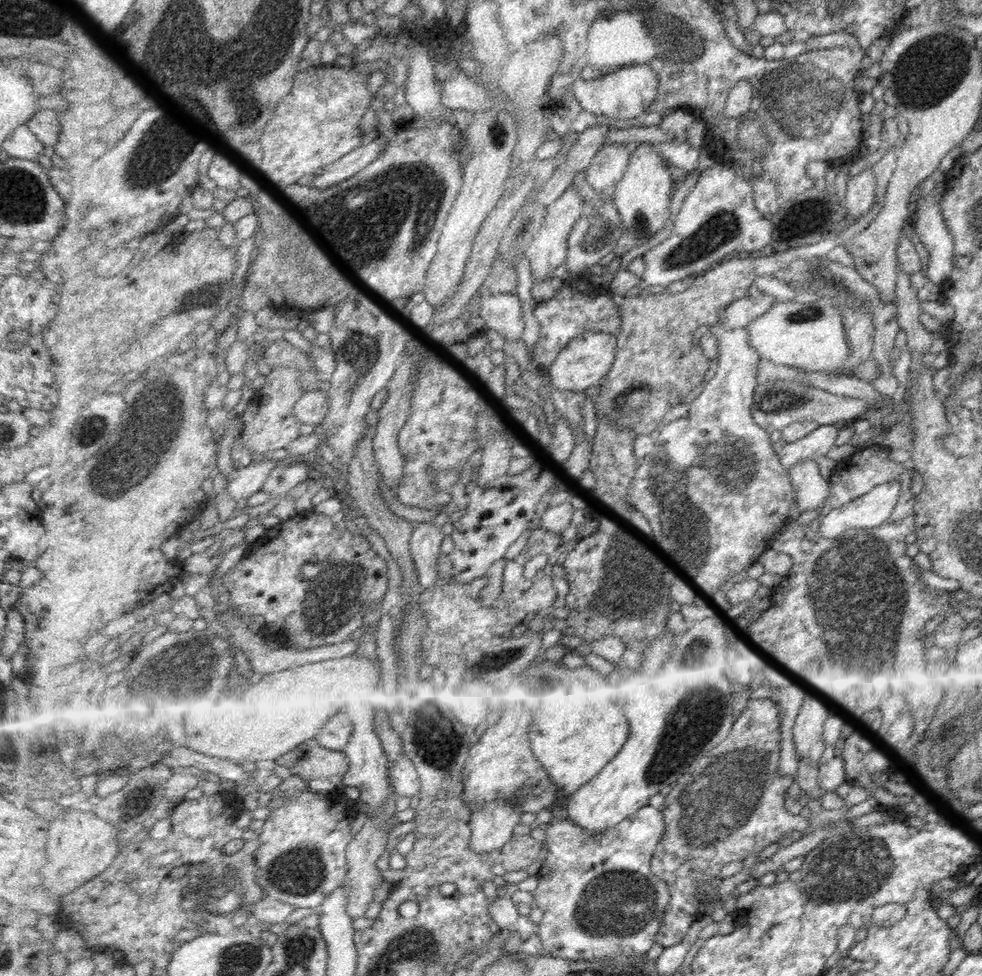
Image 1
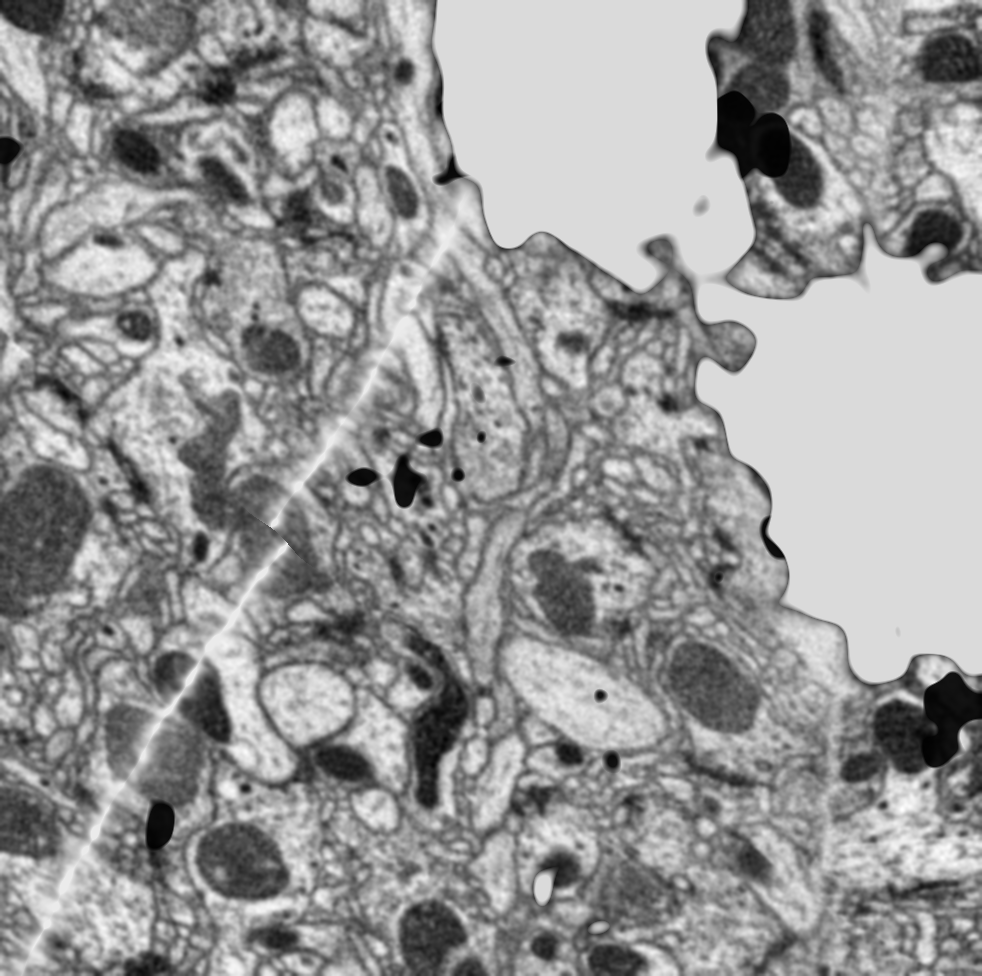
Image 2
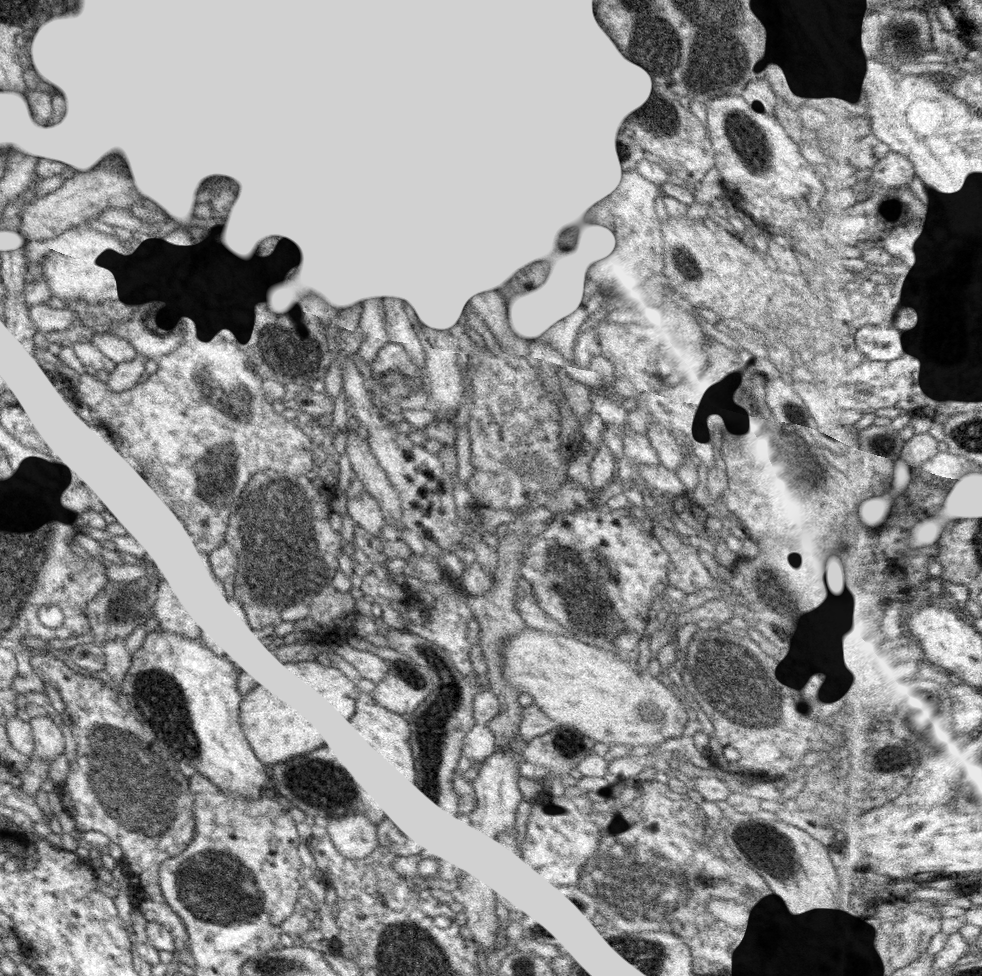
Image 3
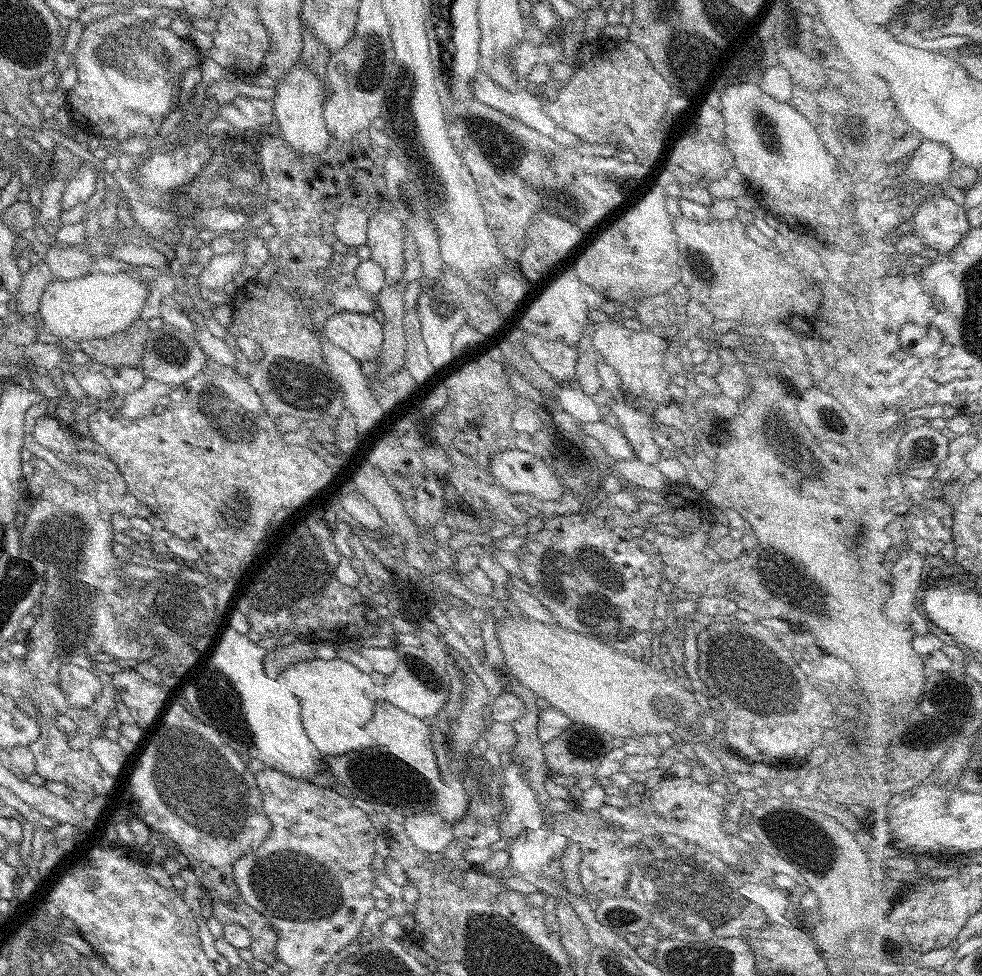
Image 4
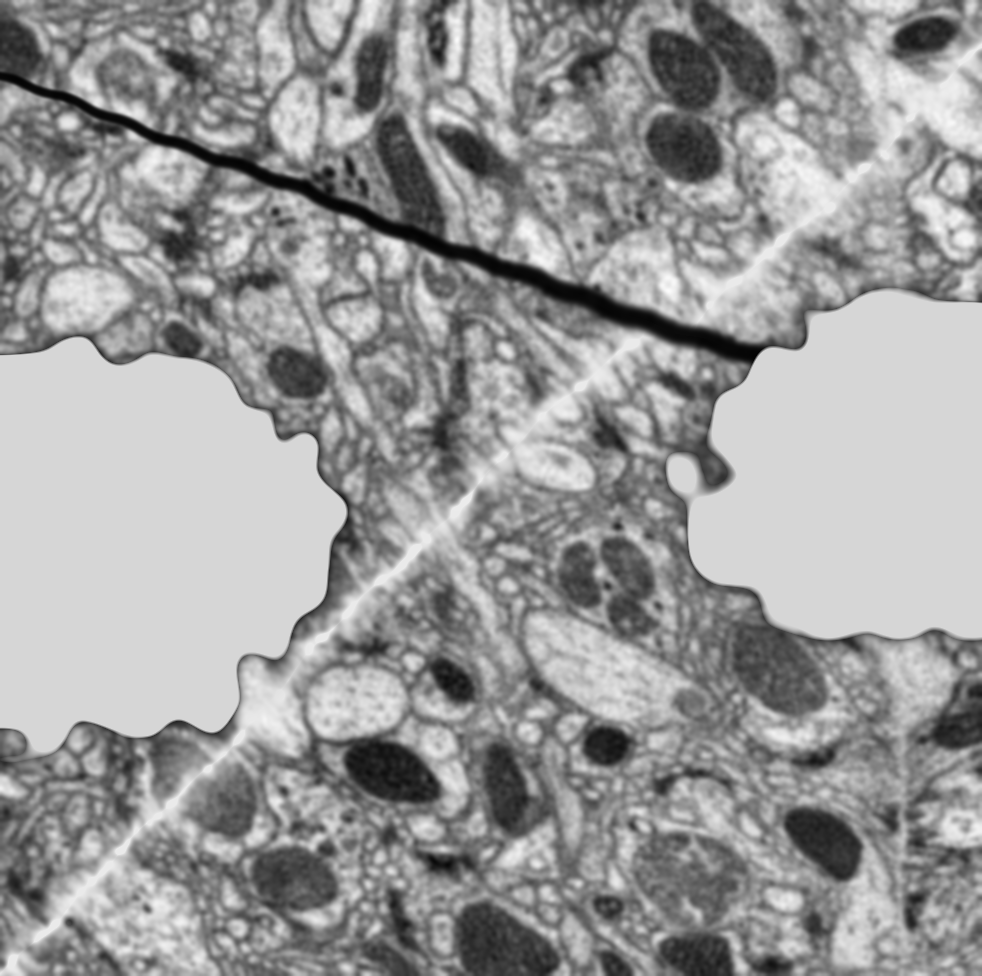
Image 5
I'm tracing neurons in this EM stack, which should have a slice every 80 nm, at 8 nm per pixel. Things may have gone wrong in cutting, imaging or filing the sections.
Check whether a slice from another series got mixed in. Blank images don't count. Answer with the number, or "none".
none

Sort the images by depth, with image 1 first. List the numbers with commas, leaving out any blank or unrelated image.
1, 2, 3, 4, 5

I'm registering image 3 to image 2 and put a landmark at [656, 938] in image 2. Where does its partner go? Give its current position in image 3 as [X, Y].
[665, 925]

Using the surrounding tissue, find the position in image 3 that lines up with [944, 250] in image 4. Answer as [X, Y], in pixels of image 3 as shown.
[905, 260]

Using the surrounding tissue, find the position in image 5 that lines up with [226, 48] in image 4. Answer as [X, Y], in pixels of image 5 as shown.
[224, 66]

